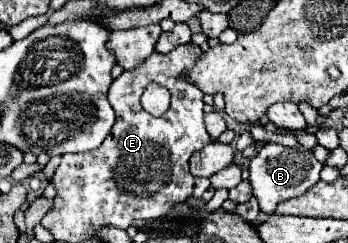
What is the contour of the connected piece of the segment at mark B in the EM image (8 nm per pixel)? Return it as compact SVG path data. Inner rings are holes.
M264 144L264 148L250 160L250 184L256 200L260 202L260 210L266 214L272 214L276 204L294 198L298 194L304 194L310 186L314 186L320 180L322 164L314 158L314 154L302 146L288 148L280 144Z

